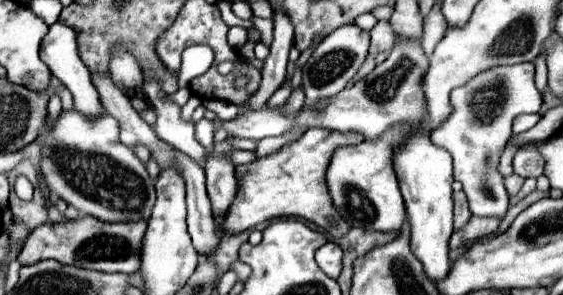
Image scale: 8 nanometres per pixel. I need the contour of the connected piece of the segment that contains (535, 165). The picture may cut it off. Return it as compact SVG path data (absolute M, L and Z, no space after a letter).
M521 148L513 158L513 170L521 178L539 178L543 174L543 158L535 148Z

